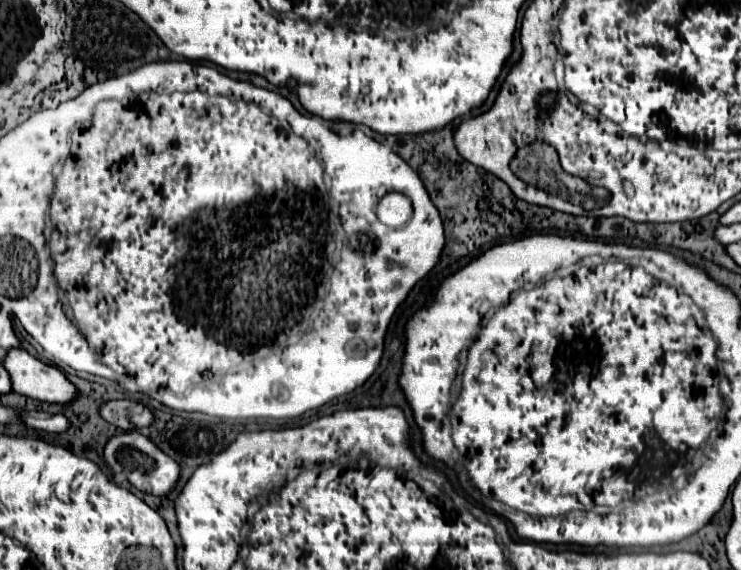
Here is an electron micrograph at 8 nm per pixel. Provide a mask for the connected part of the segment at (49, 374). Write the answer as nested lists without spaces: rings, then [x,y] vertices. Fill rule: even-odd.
[[[7,349],[3,367],[11,377],[13,391],[29,399],[69,403],[77,397],[77,389],[69,383],[69,379],[59,367],[47,365],[23,349]]]

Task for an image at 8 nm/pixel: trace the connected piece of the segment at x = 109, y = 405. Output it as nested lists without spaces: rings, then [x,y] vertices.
[[[107,401],[99,407],[99,413],[105,421],[113,423],[115,427],[121,427],[125,431],[131,431],[135,427],[147,427],[153,421],[151,411],[135,401]]]

